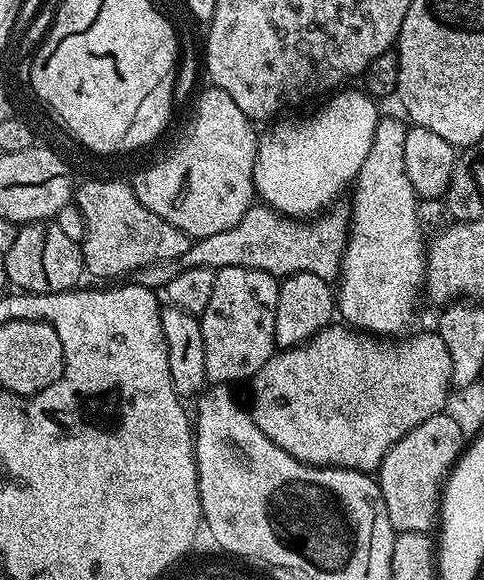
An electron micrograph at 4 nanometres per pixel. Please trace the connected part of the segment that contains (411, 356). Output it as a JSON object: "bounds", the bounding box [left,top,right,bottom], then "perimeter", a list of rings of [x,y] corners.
{"bounds":[250,324,453,471],"perimeter":[[[332,324],[317,332],[308,342],[280,349],[250,379],[252,420],[265,436],[269,436],[269,440],[273,440],[273,444],[285,448],[289,456],[305,464],[378,471],[389,448],[417,428],[417,424],[425,424],[429,416],[444,413],[446,406],[443,405],[453,394],[453,360],[449,360],[445,340],[441,340],[437,332],[414,334],[407,336],[412,338],[388,340],[346,324]]]}

